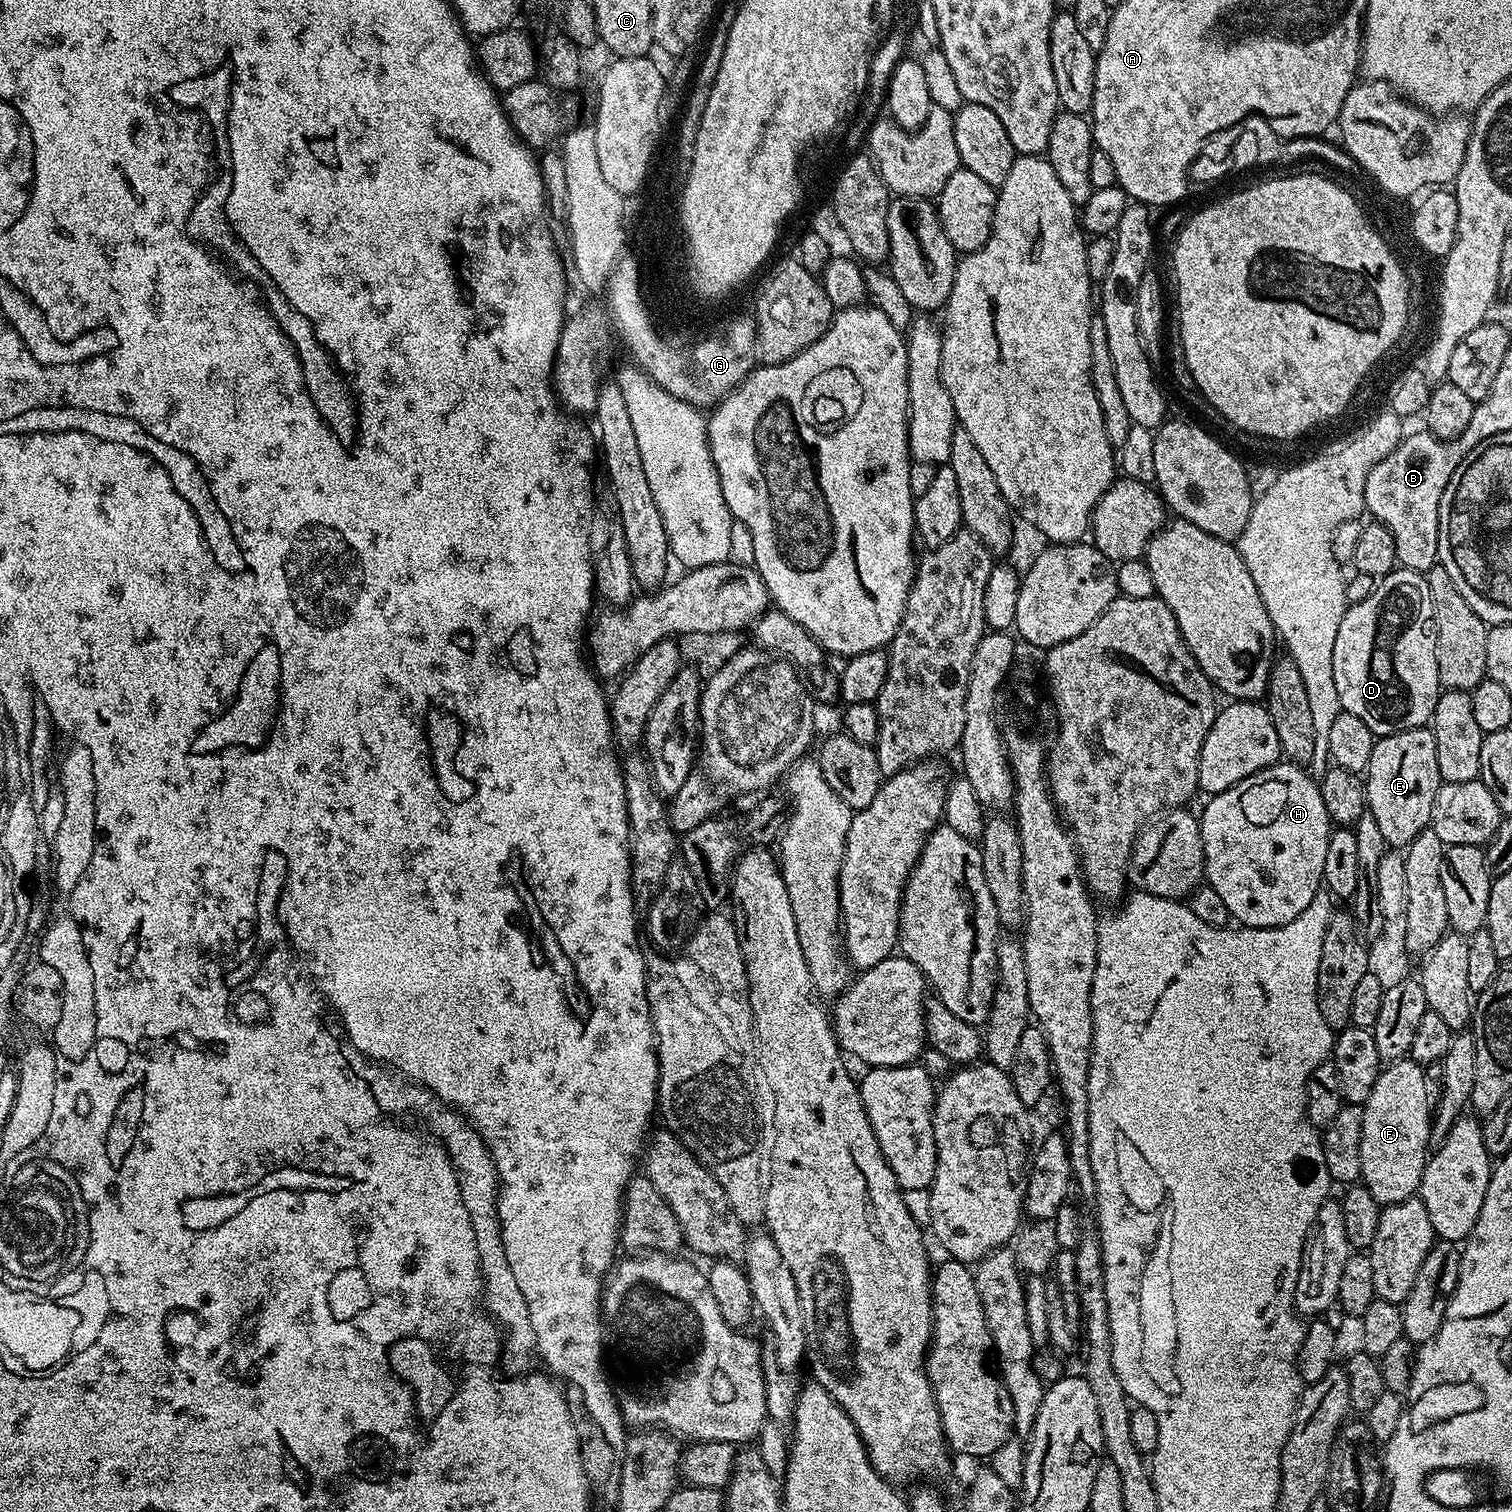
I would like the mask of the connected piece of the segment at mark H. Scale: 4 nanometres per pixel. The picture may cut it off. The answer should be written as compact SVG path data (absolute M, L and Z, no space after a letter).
M1277 762L1266 770L1254 774L1242 782L1238 782L1230 790L1215 793L1209 799L1212 801L1205 806L1204 813L1199 813L1200 837L1204 843L1204 875L1206 884L1218 892L1218 896L1226 904L1229 917L1237 925L1245 928L1277 928L1278 926L1286 926L1286 922L1294 922L1294 918L1298 918L1298 914L1302 914L1302 910L1306 910L1306 906L1310 906L1314 894L1321 891L1324 882L1324 867L1326 866L1326 846L1329 838L1332 837L1334 825L1328 818L1326 802L1322 802L1319 783L1315 779L1311 780L1311 778L1313 779L1299 764Z

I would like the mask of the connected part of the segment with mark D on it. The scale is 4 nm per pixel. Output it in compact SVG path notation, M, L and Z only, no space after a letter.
M1397 567L1377 583L1370 598L1362 598L1362 602L1349 604L1344 609L1338 638L1334 638L1334 686L1338 690L1341 709L1362 718L1377 738L1422 728L1431 721L1442 689L1436 657L1436 619L1425 573Z

